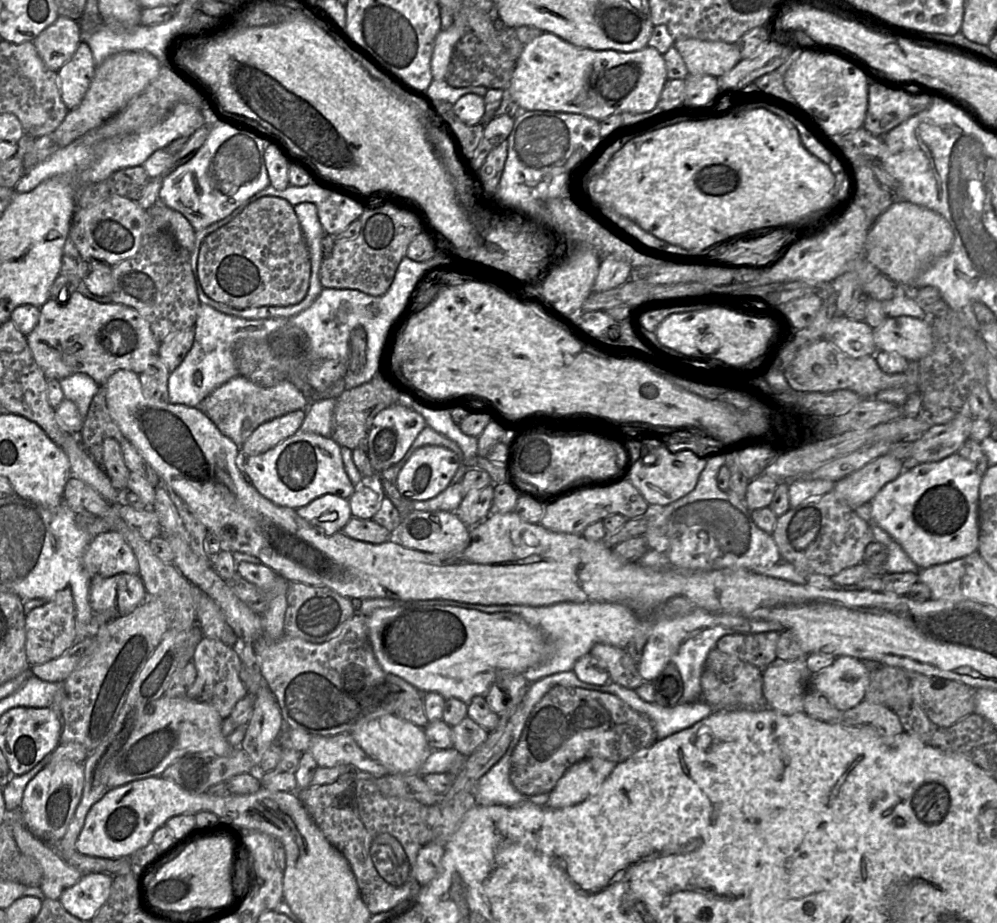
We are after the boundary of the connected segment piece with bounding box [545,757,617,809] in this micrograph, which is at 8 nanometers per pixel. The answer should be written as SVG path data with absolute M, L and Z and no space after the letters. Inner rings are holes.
M598 757L572 765L548 794L546 806L561 809L574 806L595 794L617 763Z

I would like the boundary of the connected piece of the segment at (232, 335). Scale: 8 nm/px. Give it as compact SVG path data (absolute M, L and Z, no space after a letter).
M201 303L194 324L193 345L181 364L169 374L168 402L199 407L200 403L217 387L239 376L235 360L235 349L239 343L245 340L263 339L273 333L277 326L286 323L288 319L280 317L257 320L238 318L223 314Z

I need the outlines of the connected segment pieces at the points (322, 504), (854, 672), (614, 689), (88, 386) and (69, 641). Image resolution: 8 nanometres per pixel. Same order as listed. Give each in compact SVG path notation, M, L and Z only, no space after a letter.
M332 494L320 496L295 510L301 518L323 529L327 534L343 532L343 528L352 518L349 499Z
M839 656L828 667L812 676L813 687L824 695L838 710L849 710L864 700L870 681L869 665L850 656Z
M613 682L598 685L598 687L585 687L585 689L588 688L592 688L594 691L611 693L623 700L633 710L647 716L654 726L658 740L693 726L709 717L715 710L702 701L688 704L681 703L674 707L663 707L657 703L646 702L639 697L635 690Z
M84 373L72 374L59 380L59 382L64 398L74 402L80 415L85 419L91 401L100 388L100 385Z
M70 590L59 591L53 600L25 614L25 652L30 665L59 657L75 642L75 606Z

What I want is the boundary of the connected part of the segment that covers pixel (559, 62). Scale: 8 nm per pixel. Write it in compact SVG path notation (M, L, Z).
M543 33L524 45L507 89L523 110L575 113L601 121L611 115L651 111L656 106L666 81L663 56L654 48L646 46L628 53L596 51L578 48L553 34Z

